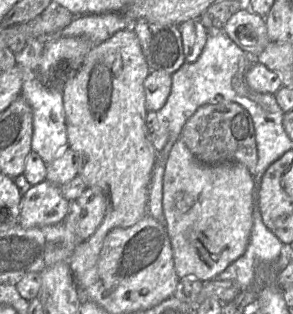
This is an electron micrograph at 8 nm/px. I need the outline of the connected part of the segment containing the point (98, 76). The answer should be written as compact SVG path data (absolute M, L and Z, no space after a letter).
M130 27L94 45L62 92L67 146L77 155L78 176L88 188L101 190L107 201L102 223L87 240L78 243L68 261L79 290L94 282L107 234L114 228L132 227L148 214L149 184L156 163L146 126L144 81L150 71Z

